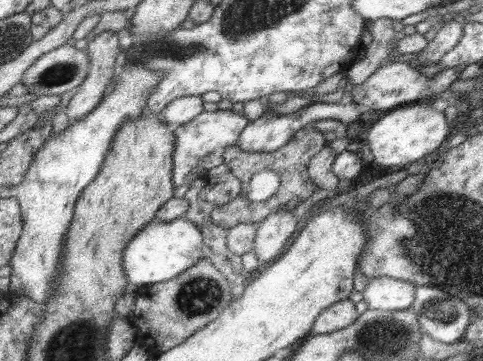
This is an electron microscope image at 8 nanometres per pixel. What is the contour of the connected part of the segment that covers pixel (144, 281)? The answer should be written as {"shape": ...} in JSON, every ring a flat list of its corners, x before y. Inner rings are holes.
{"shape":[[184,216,160,223,155,220,143,225,123,248,122,264,127,283,146,287,171,280,185,272,202,257,201,231]]}

